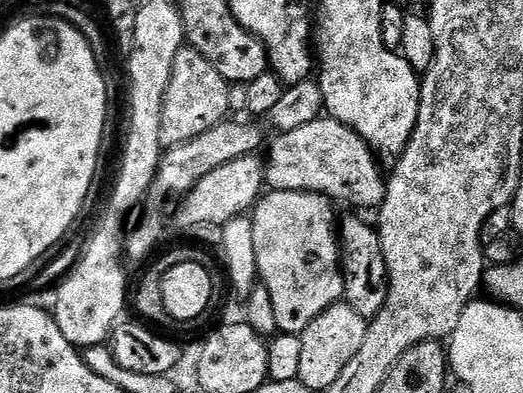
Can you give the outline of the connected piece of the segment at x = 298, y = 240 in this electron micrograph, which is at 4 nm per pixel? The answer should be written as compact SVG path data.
M297 191L268 192L266 196L264 196L262 200L254 206L253 220L255 236L258 244L261 246L261 260L258 262L258 272L261 274L262 280L267 280L267 284L265 285L266 290L274 291L275 293L275 299L270 304L276 311L276 323L278 328L282 330L284 334L306 334L307 328L313 324L330 305L340 304L340 302L344 300L343 287L345 287L345 277L337 277L337 273L335 273L335 271L337 271L337 267L333 267L333 265L331 265L331 263L333 263L333 257L341 257L341 255L333 255L333 243L331 243L331 237L329 237L329 233L337 232L337 217L335 221L334 207L336 208L333 204L332 198L324 197L321 193L298 193Z

